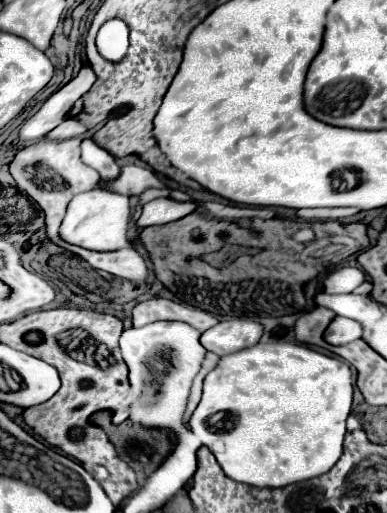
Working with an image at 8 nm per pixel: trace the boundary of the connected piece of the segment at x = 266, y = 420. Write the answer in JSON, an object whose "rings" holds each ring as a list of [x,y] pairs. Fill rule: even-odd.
{"rings":[[[259,342],[248,351],[224,355],[206,375],[204,393],[190,419],[190,427],[202,445],[214,453],[230,479],[254,487],[286,487],[318,477],[334,467],[342,455],[350,405],[352,369],[346,361],[318,353],[299,342]]]}

